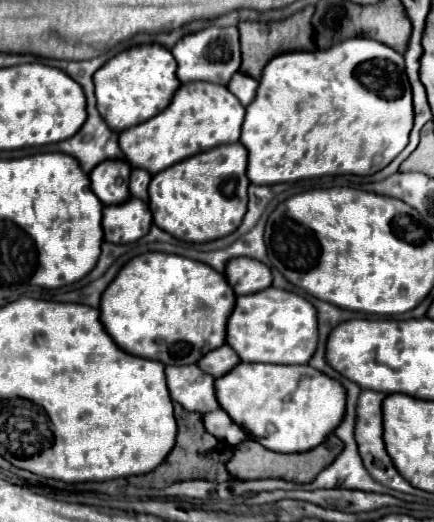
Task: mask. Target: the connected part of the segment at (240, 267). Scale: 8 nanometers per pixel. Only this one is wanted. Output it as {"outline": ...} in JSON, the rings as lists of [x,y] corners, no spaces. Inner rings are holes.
{"outline":[[[249,258],[229,260],[229,268],[225,268],[225,276],[237,296],[261,292],[269,288],[273,282],[269,266],[265,266],[259,260],[249,260]]]}

